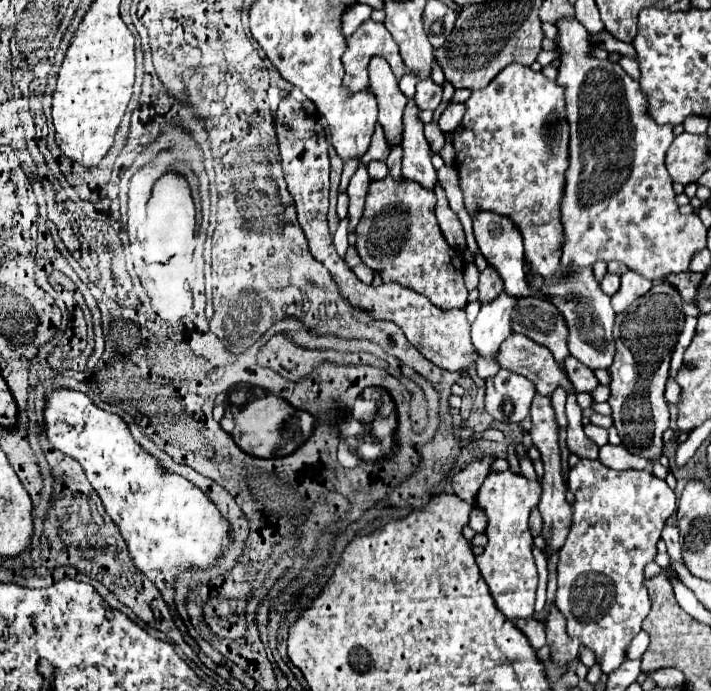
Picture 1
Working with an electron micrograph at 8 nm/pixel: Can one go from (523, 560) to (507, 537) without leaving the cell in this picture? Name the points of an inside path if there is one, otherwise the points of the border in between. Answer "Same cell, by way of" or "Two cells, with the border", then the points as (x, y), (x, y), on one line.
Same cell, by way of (519, 554)

